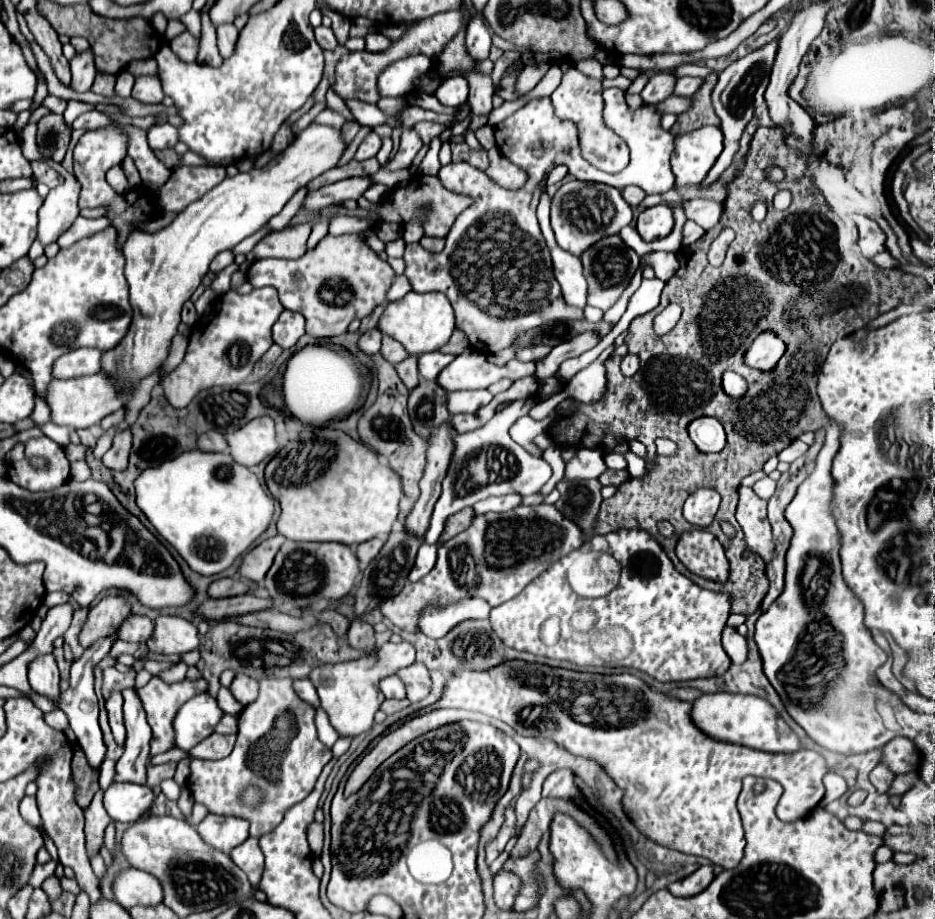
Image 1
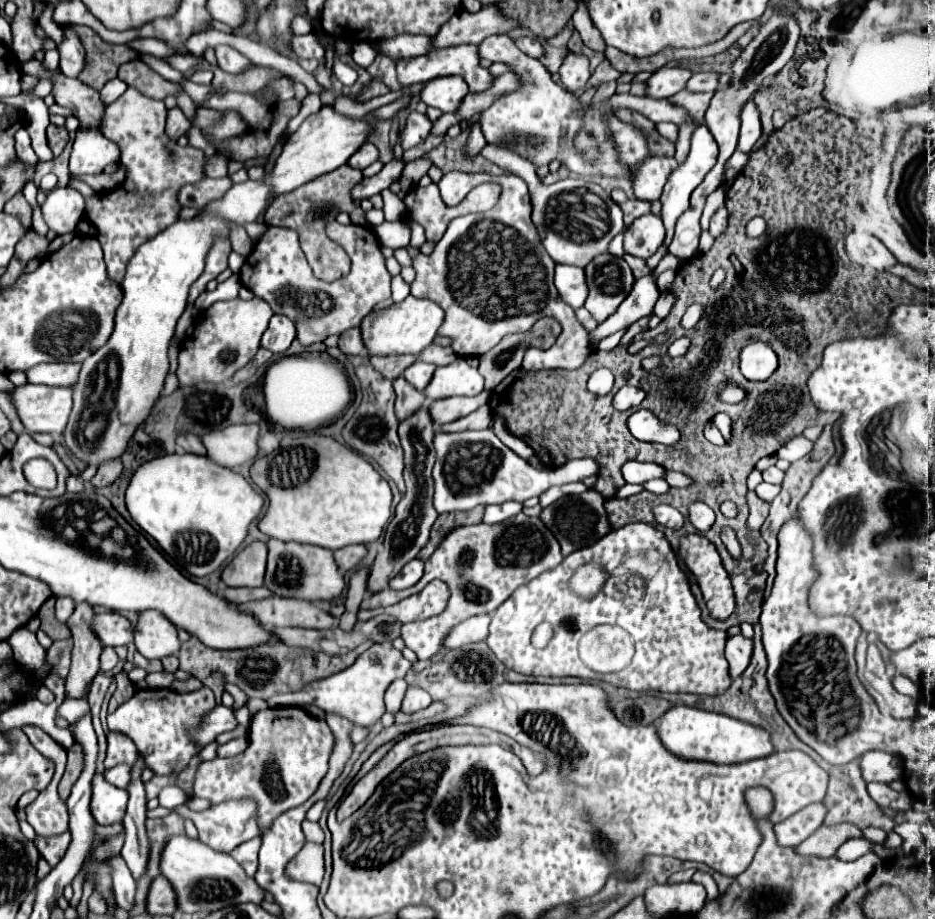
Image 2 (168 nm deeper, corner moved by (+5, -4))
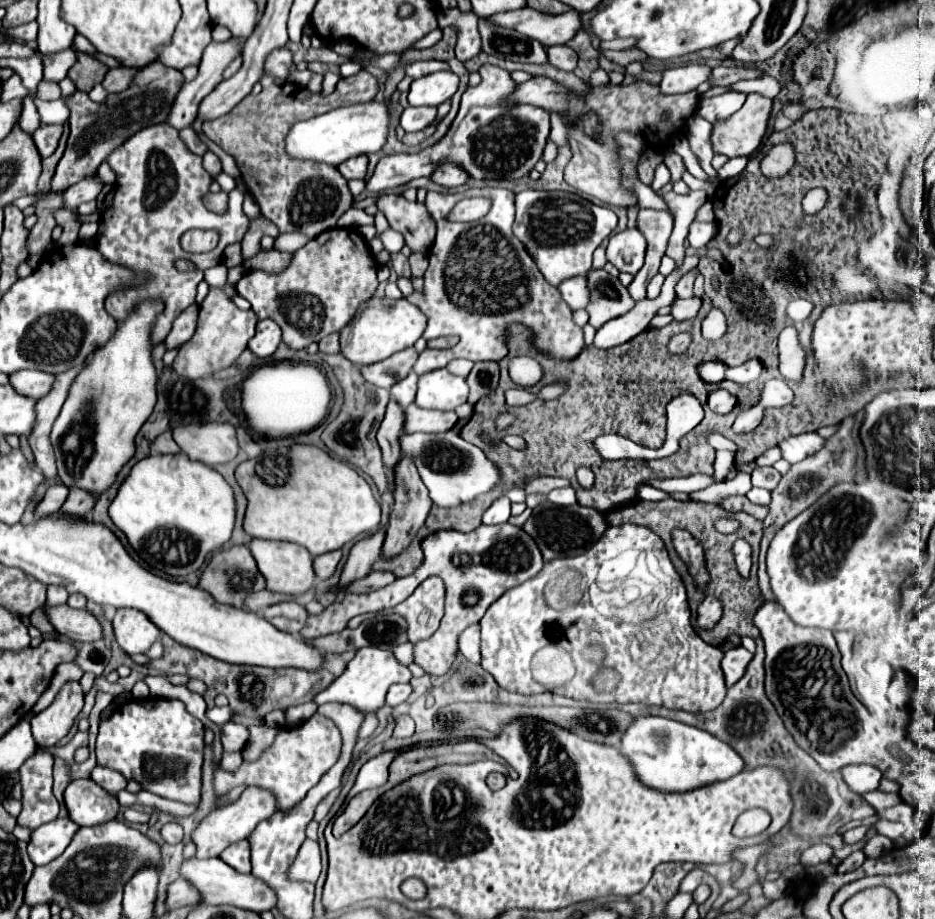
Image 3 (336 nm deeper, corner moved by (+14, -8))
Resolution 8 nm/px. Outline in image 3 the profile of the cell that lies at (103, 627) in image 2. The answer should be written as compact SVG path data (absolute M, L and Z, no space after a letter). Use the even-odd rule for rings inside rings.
M47 603L43 605L45 617L53 625L53 629L59 635L65 635L71 641L97 641L101 639L101 625L99 621L89 613L89 611L79 611L71 609L67 603L49 607Z

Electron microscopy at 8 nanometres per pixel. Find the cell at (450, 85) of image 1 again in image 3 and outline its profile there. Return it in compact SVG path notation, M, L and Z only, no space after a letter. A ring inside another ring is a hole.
M435 71L427 77L415 79L408 92L409 105L415 107L441 105L445 99L453 97L459 87L459 77L453 71Z

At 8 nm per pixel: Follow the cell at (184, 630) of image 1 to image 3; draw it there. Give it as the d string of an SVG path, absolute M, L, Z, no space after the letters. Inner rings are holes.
M117 609L113 617L113 633L123 651L145 653L157 639L159 627L151 623L151 619L137 609Z

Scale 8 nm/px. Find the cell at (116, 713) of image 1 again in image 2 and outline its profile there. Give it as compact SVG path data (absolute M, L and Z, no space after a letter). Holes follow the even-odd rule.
M108 731L108 755L104 761L106 769L110 769L118 763L132 765L134 761L136 761L134 741L130 741L130 737L120 731Z

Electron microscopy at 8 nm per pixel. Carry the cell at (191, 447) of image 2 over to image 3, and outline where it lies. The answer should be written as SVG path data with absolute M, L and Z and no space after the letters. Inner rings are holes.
M171 431L161 433L161 437L157 441L151 443L151 455L161 455L161 453L179 453L181 449L177 447L177 443L171 437Z

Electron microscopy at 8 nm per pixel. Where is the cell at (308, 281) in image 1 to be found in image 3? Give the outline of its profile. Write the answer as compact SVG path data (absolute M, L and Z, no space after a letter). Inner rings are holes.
M349 227L349 229L329 229L317 239L311 239L305 247L293 253L291 265L279 273L279 275L267 275L263 271L249 271L245 277L235 285L235 291L245 297L251 303L251 309L259 319L273 319L281 331L283 331L283 341L291 349L305 349L309 343L323 339L329 333L341 331L355 315L357 307L367 301L375 289L377 289L377 263L363 239L363 235Z

